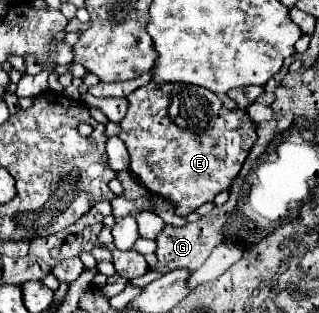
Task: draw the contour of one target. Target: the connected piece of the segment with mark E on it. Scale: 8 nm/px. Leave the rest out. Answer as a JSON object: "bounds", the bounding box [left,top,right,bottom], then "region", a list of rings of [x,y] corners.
{"bounds":[119,82,257,216],"region":[[[165,82],[165,84],[145,84],[127,96],[129,110],[125,118],[119,122],[121,132],[119,138],[127,144],[131,154],[131,172],[139,178],[139,182],[153,194],[171,200],[177,206],[179,216],[187,216],[195,212],[205,202],[211,202],[215,194],[227,190],[233,178],[239,174],[249,150],[253,148],[257,134],[255,124],[247,116],[245,110],[227,110],[221,98],[193,84],[183,82]]]}

